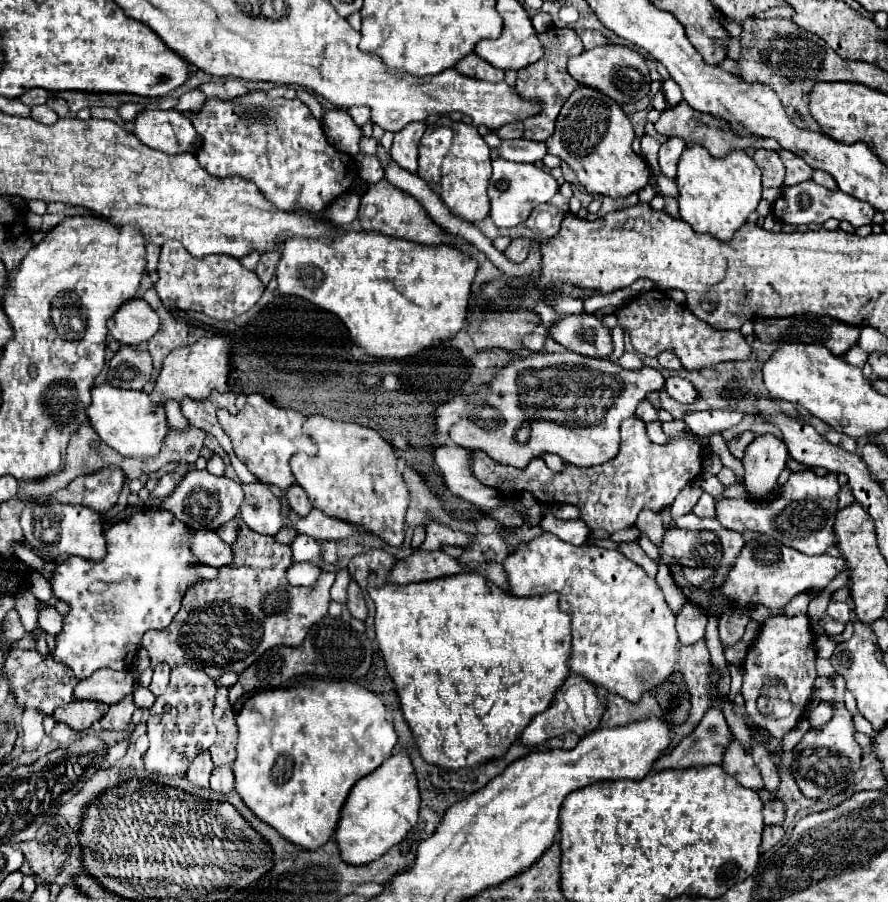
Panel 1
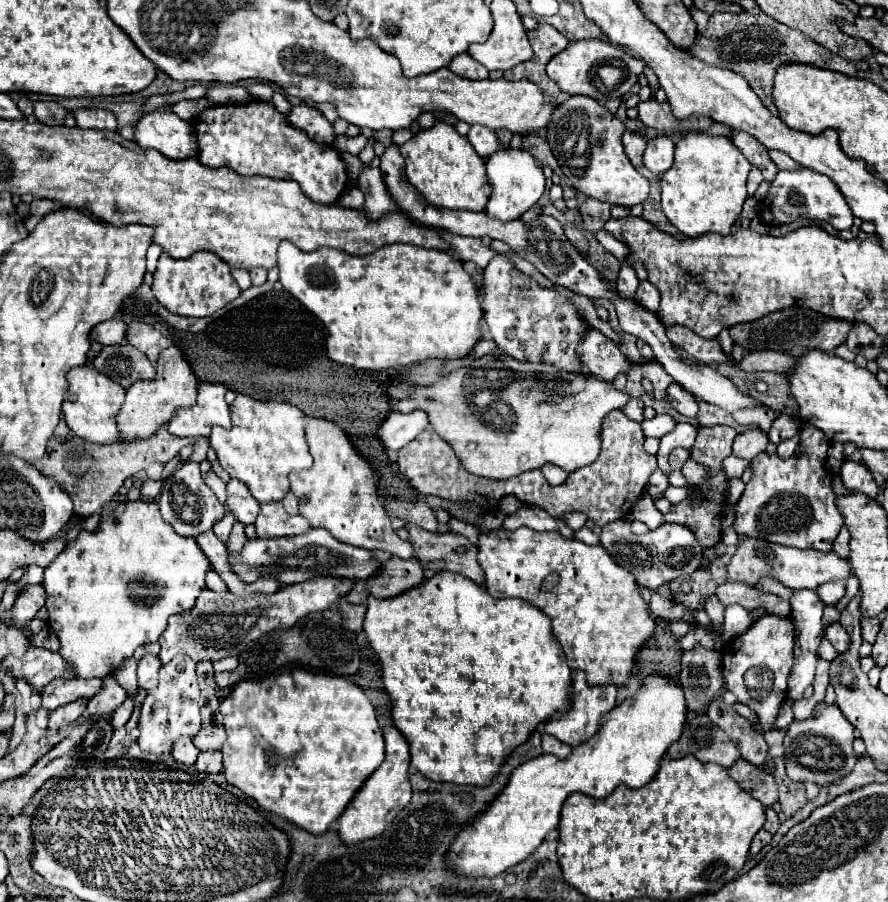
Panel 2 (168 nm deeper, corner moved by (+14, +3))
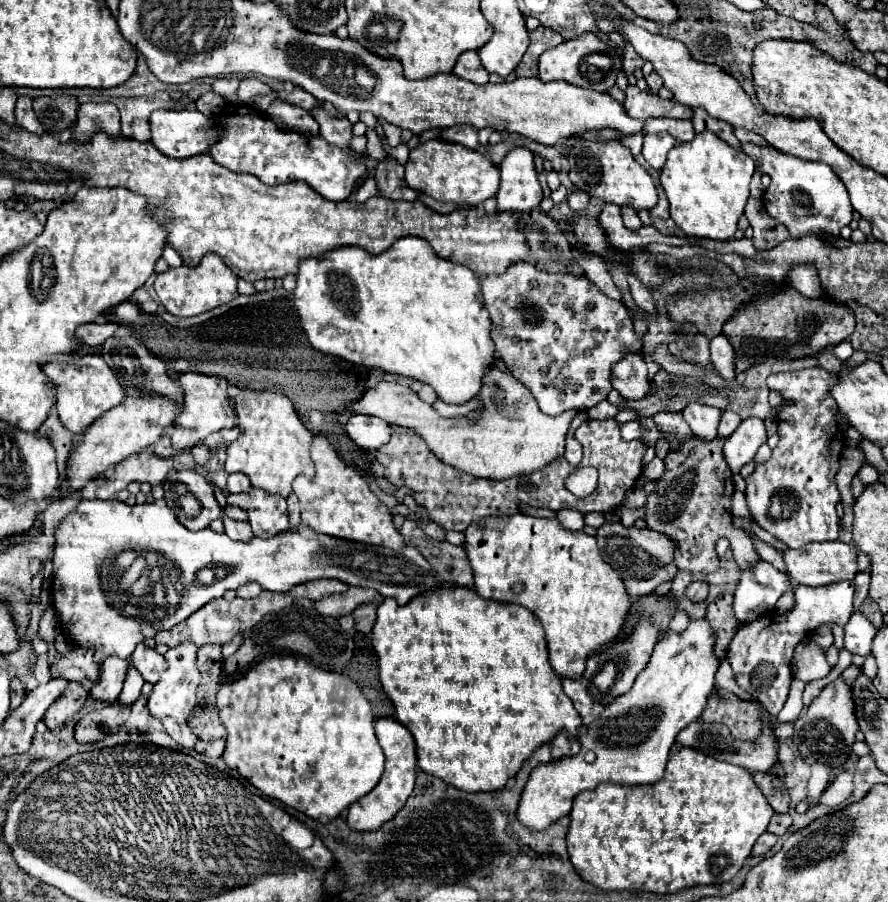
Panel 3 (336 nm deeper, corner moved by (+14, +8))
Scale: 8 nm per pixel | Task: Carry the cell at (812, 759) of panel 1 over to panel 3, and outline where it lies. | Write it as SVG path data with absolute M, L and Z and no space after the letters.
M842 680L830 682L808 706L806 714L802 714L794 722L794 736L792 742L798 748L802 758L814 758L818 762L830 764L834 768L844 768L852 756L854 736L858 732L858 722L854 714L854 700L852 688Z

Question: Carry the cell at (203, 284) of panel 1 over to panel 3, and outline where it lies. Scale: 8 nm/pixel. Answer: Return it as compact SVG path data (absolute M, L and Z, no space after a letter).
M208 254L200 266L180 266L180 268L170 268L164 274L158 274L154 282L154 290L162 302L162 306L174 314L174 316L198 316L202 312L208 312L216 306L222 306L238 296L236 290L236 274L216 258L216 254Z

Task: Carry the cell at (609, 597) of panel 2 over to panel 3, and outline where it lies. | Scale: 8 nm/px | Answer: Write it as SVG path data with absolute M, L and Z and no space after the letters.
M518 512L514 516L474 520L464 532L464 550L474 570L474 590L478 596L524 606L540 620L546 634L550 666L560 678L580 678L586 658L604 644L616 640L630 610L630 598L626 596L620 574L600 558L596 538L566 530L554 518L534 518Z

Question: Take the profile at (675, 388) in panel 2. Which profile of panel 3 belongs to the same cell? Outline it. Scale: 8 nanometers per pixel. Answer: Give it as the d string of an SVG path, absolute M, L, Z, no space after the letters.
M688 404L682 414L684 414L684 420L688 422L694 438L700 438L704 442L710 442L716 438L716 428L718 428L718 422L722 416L722 412L718 408L704 406L704 404Z

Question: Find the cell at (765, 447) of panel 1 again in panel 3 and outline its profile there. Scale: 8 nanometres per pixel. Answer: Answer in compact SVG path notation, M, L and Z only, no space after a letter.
M746 418L724 444L724 456L730 470L738 472L744 464L752 462L754 454L764 442L766 442L764 422L760 418Z

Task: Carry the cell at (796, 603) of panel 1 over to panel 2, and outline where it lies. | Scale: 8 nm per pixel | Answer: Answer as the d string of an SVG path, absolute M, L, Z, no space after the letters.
M741 581L726 582L718 586L715 595L724 606L739 604L748 611L756 607L764 607L768 613L776 613L776 615L790 613L790 605L784 599L757 590Z

